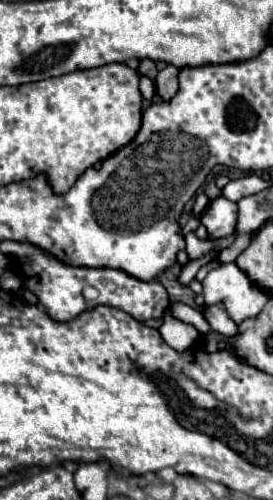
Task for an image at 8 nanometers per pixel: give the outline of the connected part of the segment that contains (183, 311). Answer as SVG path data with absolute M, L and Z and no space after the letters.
M174 301L174 303L172 303L172 315L178 317L180 321L184 321L184 323L194 325L202 335L206 335L206 333L210 331L210 325L208 325L206 319L202 317L202 313L200 313L198 309L188 307L188 305L182 303L182 301Z

